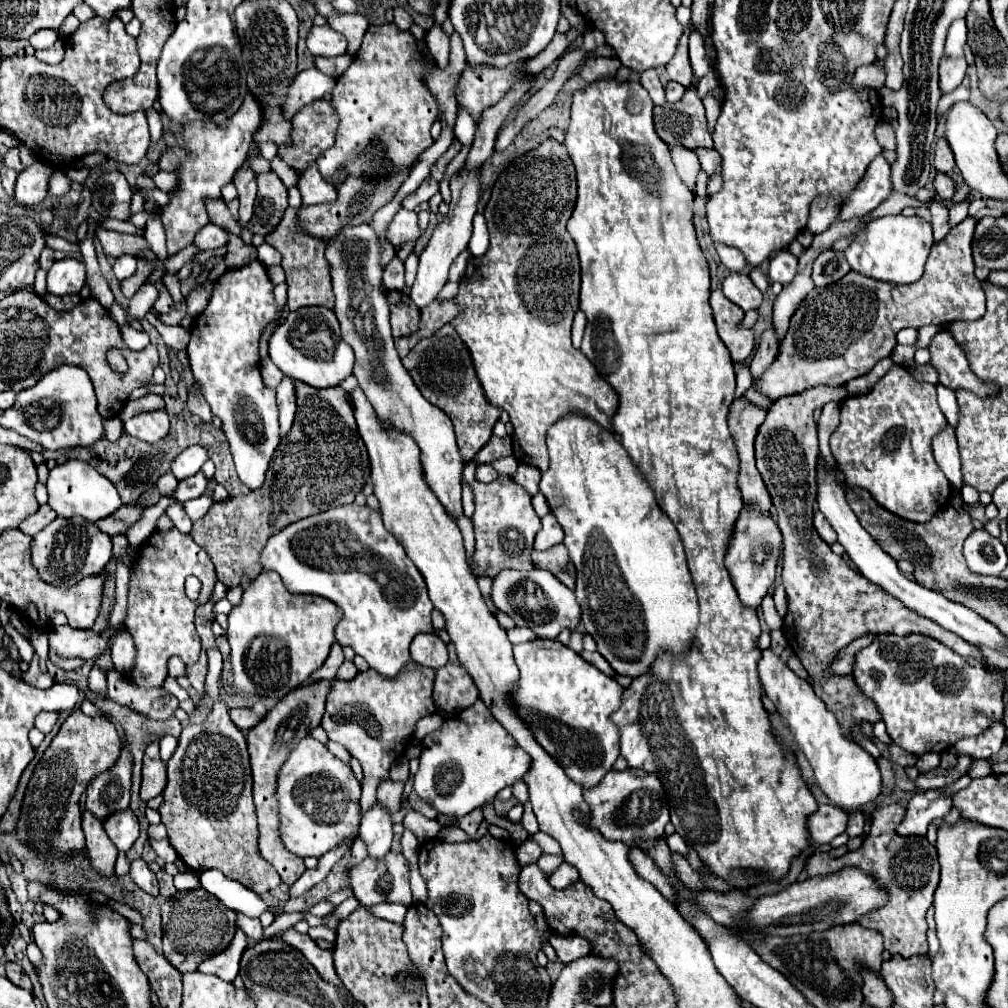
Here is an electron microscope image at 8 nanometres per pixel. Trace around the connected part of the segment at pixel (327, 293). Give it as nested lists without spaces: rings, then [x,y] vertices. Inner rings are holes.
[[[287,208],[283,214],[283,220],[277,224],[273,232],[265,236],[267,244],[277,248],[283,256],[281,266],[287,276],[289,286],[289,310],[297,310],[301,306],[325,306],[333,308],[333,290],[331,290],[331,276],[329,276],[329,264],[325,260],[325,240],[317,240],[311,236],[303,236],[295,230],[295,208]]]

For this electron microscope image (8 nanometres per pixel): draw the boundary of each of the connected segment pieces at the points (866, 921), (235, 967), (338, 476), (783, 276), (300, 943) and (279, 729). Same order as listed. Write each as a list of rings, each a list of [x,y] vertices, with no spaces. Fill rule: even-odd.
[[[891,804],[885,808],[877,808],[871,816],[875,816],[875,828],[871,828],[869,838],[865,838],[863,846],[855,852],[847,852],[841,858],[831,858],[829,854],[815,854],[807,860],[805,872],[809,878],[815,876],[827,876],[835,874],[841,868],[853,866],[869,876],[873,876],[883,890],[887,892],[889,900],[883,908],[877,908],[873,912],[867,912],[859,918],[859,924],[863,928],[877,930],[883,936],[885,950],[891,954],[899,954],[905,958],[911,958],[915,954],[927,954],[927,922],[925,914],[933,906],[933,894],[939,884],[939,862],[937,862],[937,850],[927,842],[925,836],[897,836],[897,826],[905,816],[905,808],[899,804]],[[875,836],[877,836],[877,850],[875,850]]]
[[[237,930],[233,942],[229,944],[229,948],[221,954],[215,954],[211,956],[209,960],[205,960],[203,964],[199,964],[199,972],[203,974],[213,974],[213,976],[219,976],[221,980],[227,980],[227,982],[233,982],[237,972],[239,972],[239,960],[241,960],[241,954],[243,950],[249,946],[247,942],[247,936]]]
[[[299,380],[293,384],[297,394],[295,422],[271,458],[263,488],[213,504],[191,530],[191,538],[211,556],[217,580],[227,588],[239,586],[243,572],[251,576],[259,572],[259,554],[269,536],[301,518],[351,504],[369,480],[369,458],[357,432],[349,394],[337,386],[311,388]]]
[[[781,250],[771,258],[769,264],[769,280],[779,284],[789,284],[797,272],[797,258],[789,250]]]
[[[293,928],[285,930],[279,938],[283,938],[287,944],[299,948],[299,950],[307,956],[307,960],[321,972],[323,980],[335,982],[335,986],[343,988],[343,984],[337,980],[337,974],[335,974],[335,968],[333,968],[333,954],[331,954],[331,950],[321,950],[321,948],[311,940],[309,934],[299,934],[299,932],[293,930]]]
[[[317,680],[317,682],[307,682],[293,692],[289,692],[285,698],[277,702],[273,710],[267,712],[267,716],[249,730],[247,734],[247,746],[249,746],[249,756],[251,756],[251,770],[253,770],[253,796],[255,796],[255,806],[257,806],[257,816],[259,816],[259,852],[261,856],[279,872],[281,880],[291,886],[303,872],[305,864],[303,858],[291,854],[285,850],[279,838],[279,820],[277,820],[277,802],[273,798],[275,790],[275,774],[281,768],[283,760],[289,756],[289,752],[297,746],[301,738],[305,738],[313,728],[319,726],[323,712],[325,712],[325,698],[331,690],[331,680]]]

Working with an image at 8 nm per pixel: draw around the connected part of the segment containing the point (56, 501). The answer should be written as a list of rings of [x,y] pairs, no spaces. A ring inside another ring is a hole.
[[[67,460],[65,464],[55,466],[49,472],[47,490],[49,490],[49,506],[61,518],[83,516],[85,520],[99,520],[113,514],[121,506],[115,486],[103,474],[99,474],[91,464],[83,460]]]

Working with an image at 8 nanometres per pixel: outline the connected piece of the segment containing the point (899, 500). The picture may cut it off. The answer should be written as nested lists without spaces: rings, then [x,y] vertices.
[[[893,364],[891,370],[871,388],[867,396],[849,396],[841,402],[841,424],[831,434],[831,452],[845,472],[849,486],[861,486],[889,512],[913,520],[927,522],[943,504],[951,500],[951,484],[933,458],[933,438],[947,428],[947,418],[937,406],[935,386],[915,380],[903,366]]]

